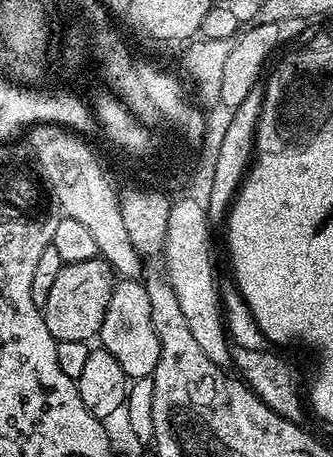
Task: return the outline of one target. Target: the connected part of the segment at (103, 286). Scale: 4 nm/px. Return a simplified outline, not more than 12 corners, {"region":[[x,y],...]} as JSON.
{"region":[[66,263],[47,293],[51,337],[100,336],[115,272]]}

